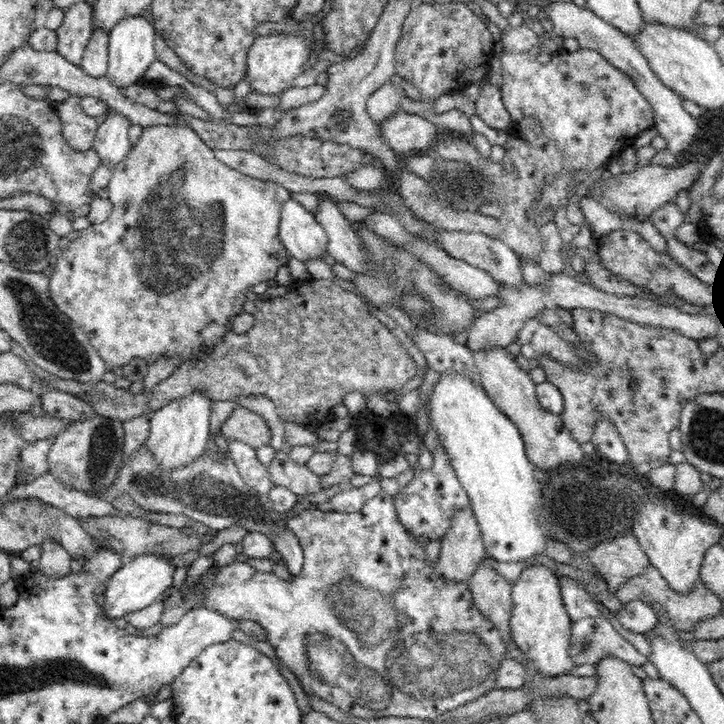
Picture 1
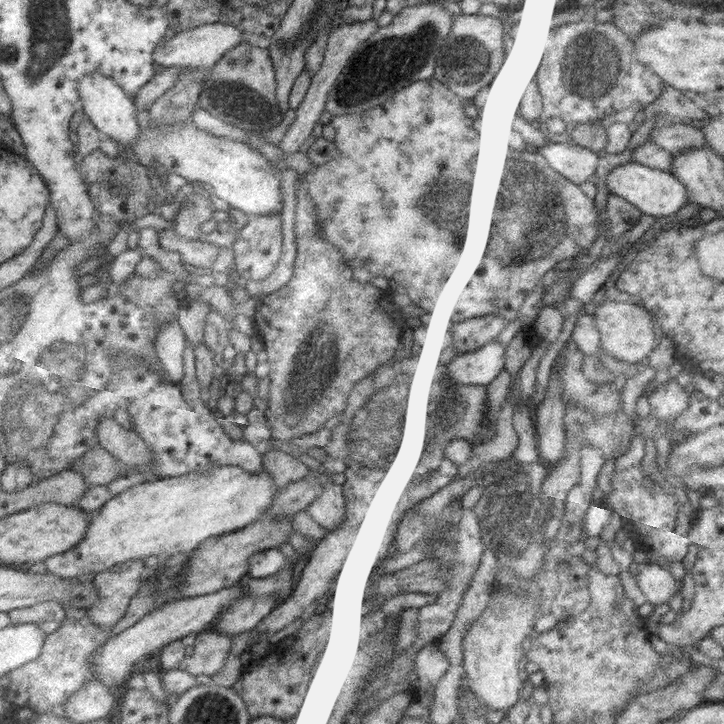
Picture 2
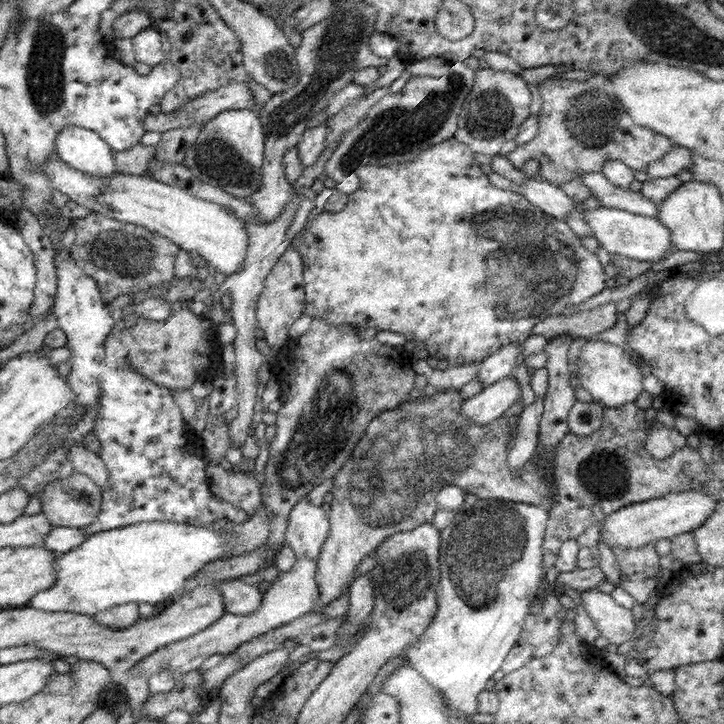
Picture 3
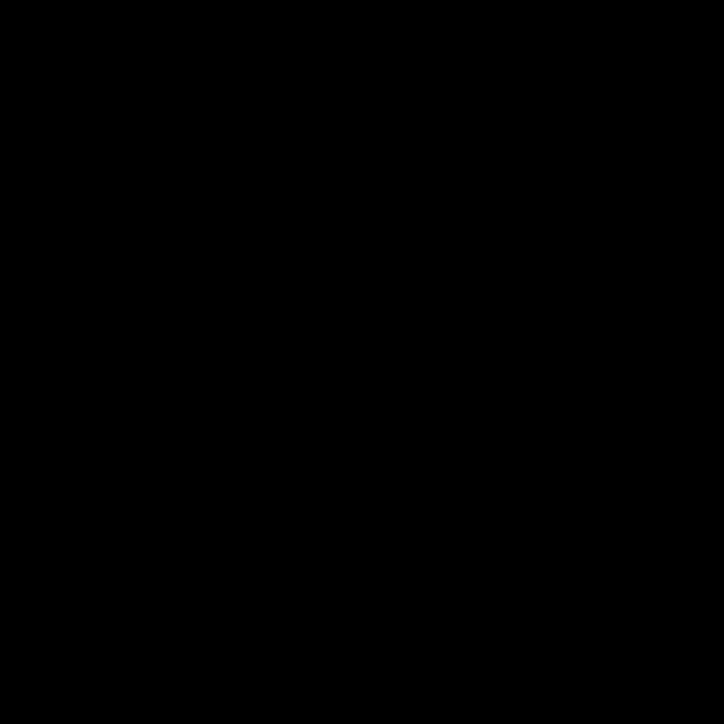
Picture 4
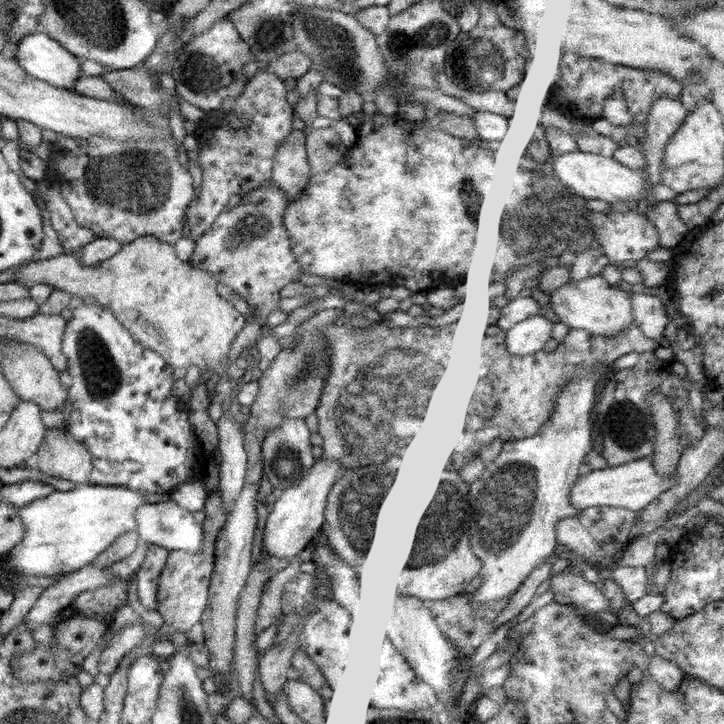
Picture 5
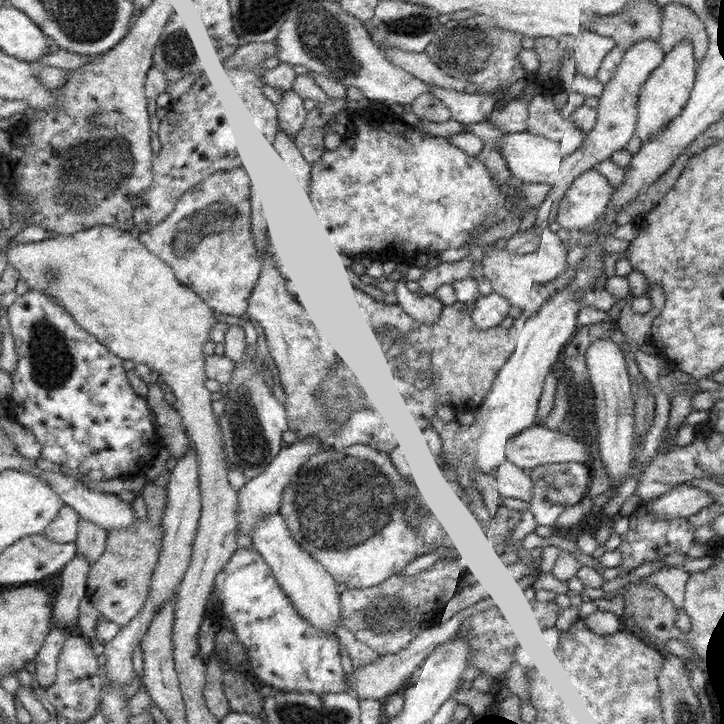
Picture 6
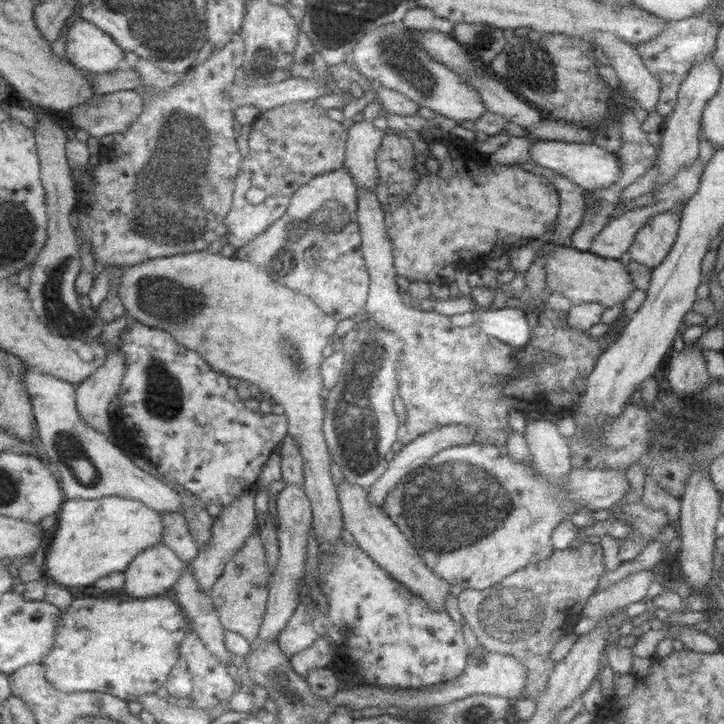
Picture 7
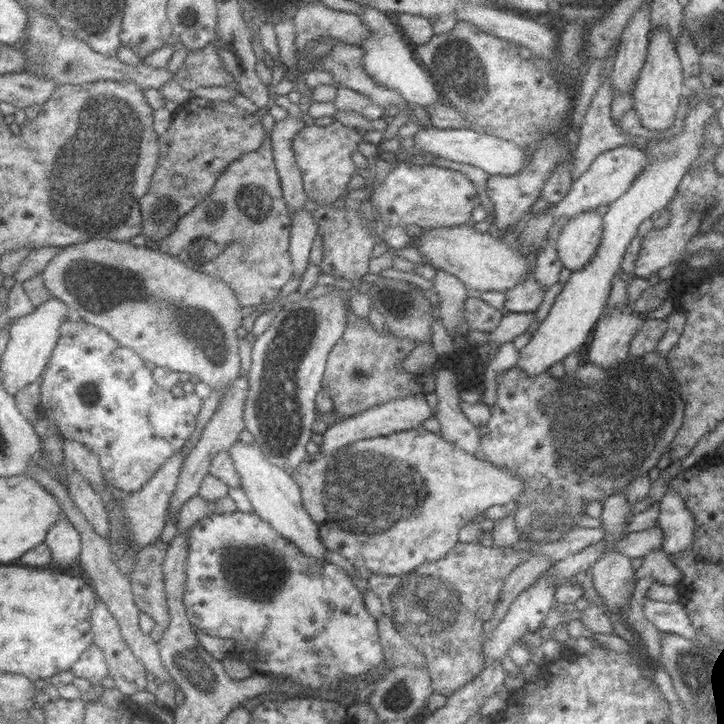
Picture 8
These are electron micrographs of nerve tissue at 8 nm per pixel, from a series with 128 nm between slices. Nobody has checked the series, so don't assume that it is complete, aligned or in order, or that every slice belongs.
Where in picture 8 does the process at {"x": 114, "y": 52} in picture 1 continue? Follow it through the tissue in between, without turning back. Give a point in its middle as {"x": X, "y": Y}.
{"x": 496, "y": 156}

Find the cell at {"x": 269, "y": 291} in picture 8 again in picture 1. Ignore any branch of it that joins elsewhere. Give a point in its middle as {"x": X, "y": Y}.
{"x": 252, "y": 428}

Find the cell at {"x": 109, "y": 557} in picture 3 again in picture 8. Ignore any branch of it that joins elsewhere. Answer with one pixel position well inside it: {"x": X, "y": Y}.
{"x": 8, "y": 516}

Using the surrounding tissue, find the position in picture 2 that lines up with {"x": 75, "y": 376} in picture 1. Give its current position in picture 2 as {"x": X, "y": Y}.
{"x": 334, "y": 89}

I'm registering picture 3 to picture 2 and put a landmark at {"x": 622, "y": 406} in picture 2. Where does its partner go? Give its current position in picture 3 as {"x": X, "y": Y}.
{"x": 616, "y": 454}

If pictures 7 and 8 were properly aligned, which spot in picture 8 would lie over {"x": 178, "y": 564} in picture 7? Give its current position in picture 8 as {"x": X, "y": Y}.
{"x": 93, "y": 545}

